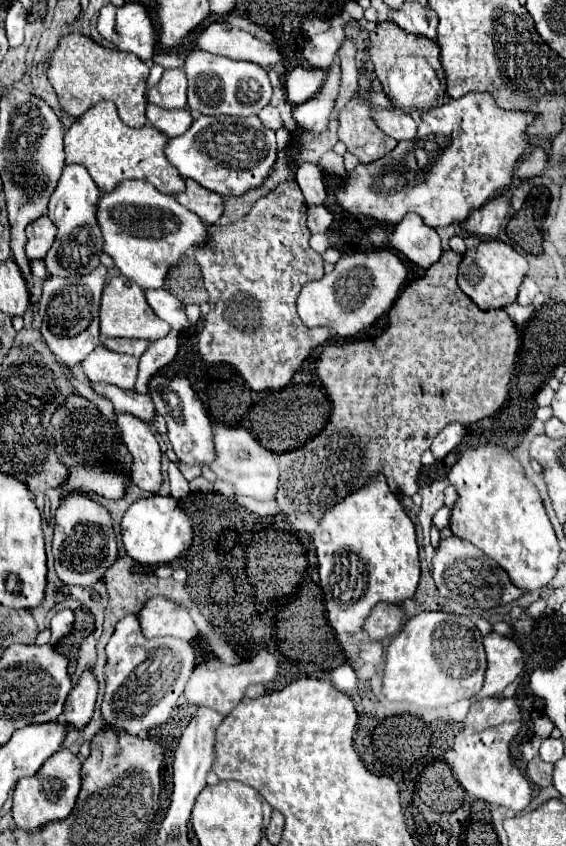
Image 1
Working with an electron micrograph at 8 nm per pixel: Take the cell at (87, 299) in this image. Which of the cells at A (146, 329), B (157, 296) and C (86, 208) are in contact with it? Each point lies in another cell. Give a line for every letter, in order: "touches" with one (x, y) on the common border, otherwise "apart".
A: touches (98, 310)
B: apart
C: touches (75, 275)

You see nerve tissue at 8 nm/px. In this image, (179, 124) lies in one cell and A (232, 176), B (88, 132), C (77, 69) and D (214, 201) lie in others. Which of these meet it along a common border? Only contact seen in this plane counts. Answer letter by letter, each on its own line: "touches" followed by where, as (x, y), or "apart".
A: touches (183, 133)
B: touches (158, 129)
C: touches (145, 113)
D: apart

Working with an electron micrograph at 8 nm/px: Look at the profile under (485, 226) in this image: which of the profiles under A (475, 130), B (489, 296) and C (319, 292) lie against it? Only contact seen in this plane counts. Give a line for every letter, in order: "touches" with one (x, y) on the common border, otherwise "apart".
A: touches (483, 204)
B: touches (489, 238)
C: apart

